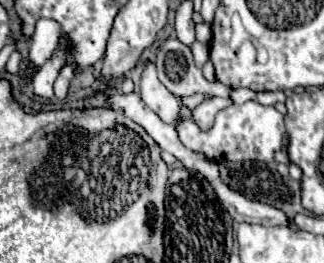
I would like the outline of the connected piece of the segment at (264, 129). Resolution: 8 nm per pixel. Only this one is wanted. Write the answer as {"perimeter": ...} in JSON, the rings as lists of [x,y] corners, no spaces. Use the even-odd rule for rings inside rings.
{"perimeter":[[[257,100],[245,104],[231,104],[221,110],[215,118],[215,124],[209,130],[201,130],[193,118],[185,118],[177,122],[179,140],[193,152],[205,154],[209,160],[261,160],[273,162],[273,154],[283,148],[283,114],[279,114],[273,106],[263,106]]]}

